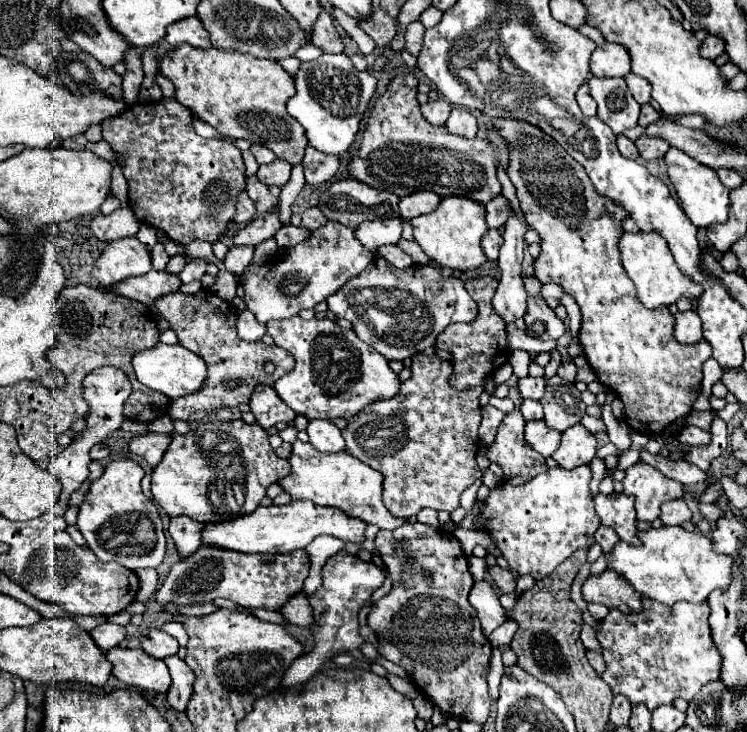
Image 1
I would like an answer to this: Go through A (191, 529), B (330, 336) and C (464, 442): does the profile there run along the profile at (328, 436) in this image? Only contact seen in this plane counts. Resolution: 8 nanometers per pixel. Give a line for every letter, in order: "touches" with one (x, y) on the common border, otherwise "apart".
A: apart
B: touches (322, 419)
C: touches (343, 438)

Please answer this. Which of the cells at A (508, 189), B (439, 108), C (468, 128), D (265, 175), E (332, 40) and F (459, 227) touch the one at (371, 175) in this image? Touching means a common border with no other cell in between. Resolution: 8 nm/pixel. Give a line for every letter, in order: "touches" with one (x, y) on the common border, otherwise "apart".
A: touches (499, 179)
B: touches (427, 119)
C: touches (459, 134)
D: apart
E: apart
F: touches (464, 197)

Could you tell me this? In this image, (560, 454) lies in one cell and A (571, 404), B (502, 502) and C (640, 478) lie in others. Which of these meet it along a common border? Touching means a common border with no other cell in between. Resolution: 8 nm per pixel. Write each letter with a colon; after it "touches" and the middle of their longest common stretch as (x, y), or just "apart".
A: touches (569, 427)
B: touches (572, 468)
C: apart

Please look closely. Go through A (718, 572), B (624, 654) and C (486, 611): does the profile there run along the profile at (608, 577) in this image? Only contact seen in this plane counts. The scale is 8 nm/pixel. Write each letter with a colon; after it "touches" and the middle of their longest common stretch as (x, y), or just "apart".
A: touches (625, 580)
B: touches (631, 611)
C: apart

